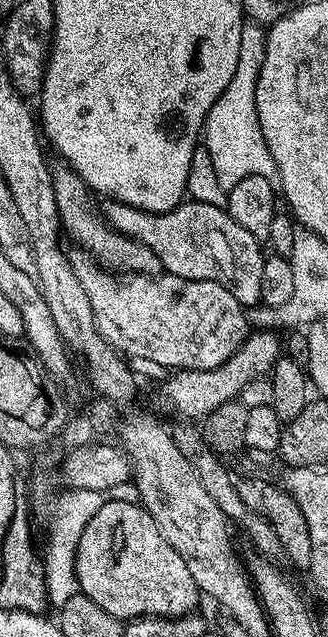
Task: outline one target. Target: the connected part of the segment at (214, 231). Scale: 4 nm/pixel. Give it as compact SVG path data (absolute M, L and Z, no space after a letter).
M103 200L98 213L111 229L145 244L157 256L166 273L179 278L219 282L237 296L245 308L258 307L263 302L263 264L265 253L260 239L233 220L222 205L184 200L176 210L150 214L124 202Z

